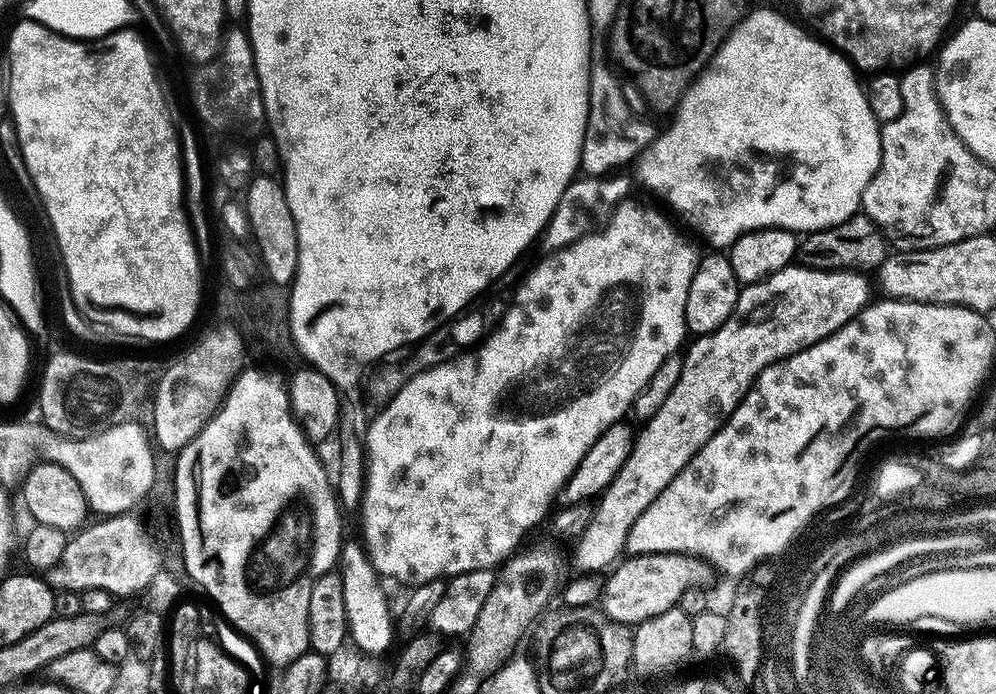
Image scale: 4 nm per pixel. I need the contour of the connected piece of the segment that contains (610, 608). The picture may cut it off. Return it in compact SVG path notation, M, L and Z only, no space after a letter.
M653 552L646 556L629 555L611 569L602 597L602 610L619 624L635 626L677 607L686 590L707 585L712 572L696 554Z

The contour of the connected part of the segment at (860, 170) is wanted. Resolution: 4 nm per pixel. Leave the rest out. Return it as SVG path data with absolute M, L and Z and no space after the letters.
M756 8L747 13L740 23L724 37L715 54L708 61L703 72L689 84L671 113L668 125L653 135L652 141L645 145L643 152L636 156L634 169L636 176L657 196L665 200L702 239L713 244L713 249L724 250L742 234L759 228L784 228L787 232L807 234L820 228L834 228L857 215L862 208L862 194L870 186L870 178L880 165L880 129L881 125L870 110L870 102L865 85L860 84L861 77L847 56L836 51L823 39L815 35L807 36L799 23L787 20L780 12L772 8Z

